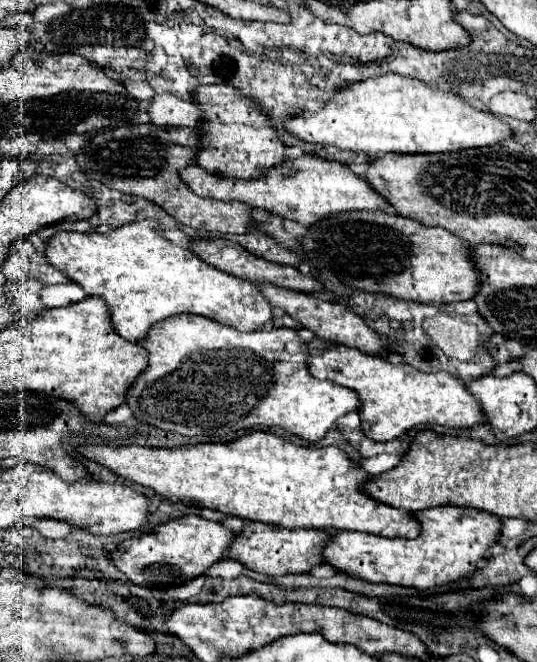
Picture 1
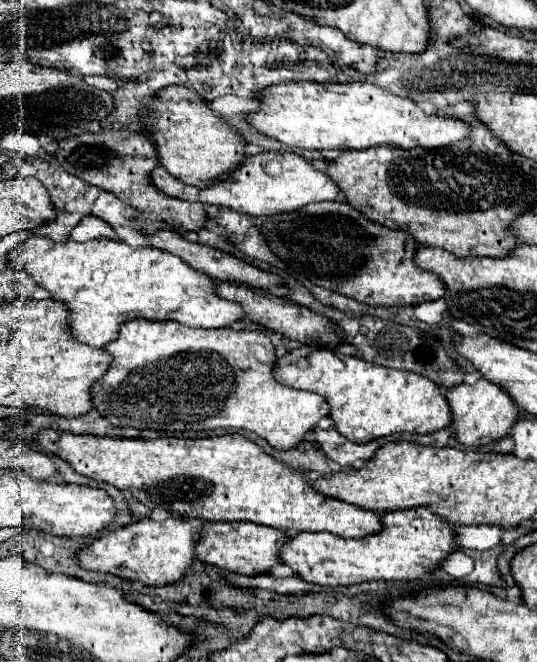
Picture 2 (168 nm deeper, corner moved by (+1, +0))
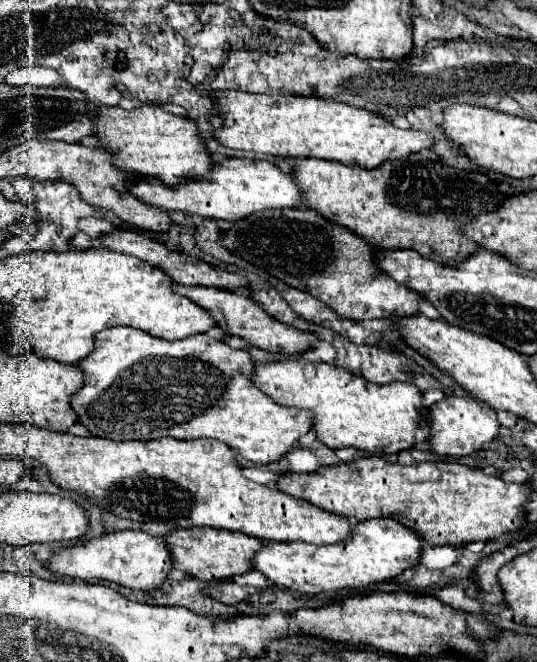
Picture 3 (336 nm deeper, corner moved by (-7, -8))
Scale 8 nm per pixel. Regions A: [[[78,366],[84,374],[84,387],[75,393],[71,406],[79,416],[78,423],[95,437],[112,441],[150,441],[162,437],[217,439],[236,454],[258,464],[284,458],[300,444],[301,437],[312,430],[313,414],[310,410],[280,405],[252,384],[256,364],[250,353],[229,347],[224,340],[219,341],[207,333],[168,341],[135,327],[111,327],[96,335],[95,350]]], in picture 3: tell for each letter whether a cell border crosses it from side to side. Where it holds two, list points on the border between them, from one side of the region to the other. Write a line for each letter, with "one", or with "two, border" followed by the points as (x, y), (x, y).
A: one

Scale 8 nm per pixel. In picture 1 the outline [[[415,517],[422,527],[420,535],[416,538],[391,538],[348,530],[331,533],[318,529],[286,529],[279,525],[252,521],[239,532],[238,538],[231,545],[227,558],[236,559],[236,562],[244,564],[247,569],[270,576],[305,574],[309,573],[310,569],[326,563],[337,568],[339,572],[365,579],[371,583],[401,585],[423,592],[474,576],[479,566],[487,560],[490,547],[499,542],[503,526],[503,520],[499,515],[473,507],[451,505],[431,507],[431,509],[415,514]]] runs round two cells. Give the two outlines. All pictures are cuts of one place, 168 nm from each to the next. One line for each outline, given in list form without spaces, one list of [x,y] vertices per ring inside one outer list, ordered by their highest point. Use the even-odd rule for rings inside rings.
[[[451,505],[431,507],[431,509],[415,514],[415,517],[422,527],[420,535],[416,538],[391,538],[348,530],[334,532],[323,552],[325,563],[334,566],[339,572],[365,579],[371,583],[401,585],[423,592],[474,576],[479,566],[487,560],[490,547],[499,542],[503,526],[503,520],[499,515],[473,507]]]
[[[252,521],[239,532],[227,558],[236,559],[236,562],[244,564],[247,569],[260,574],[270,576],[305,574],[325,563],[323,552],[331,537],[333,533],[325,530],[286,529],[279,525]]]

